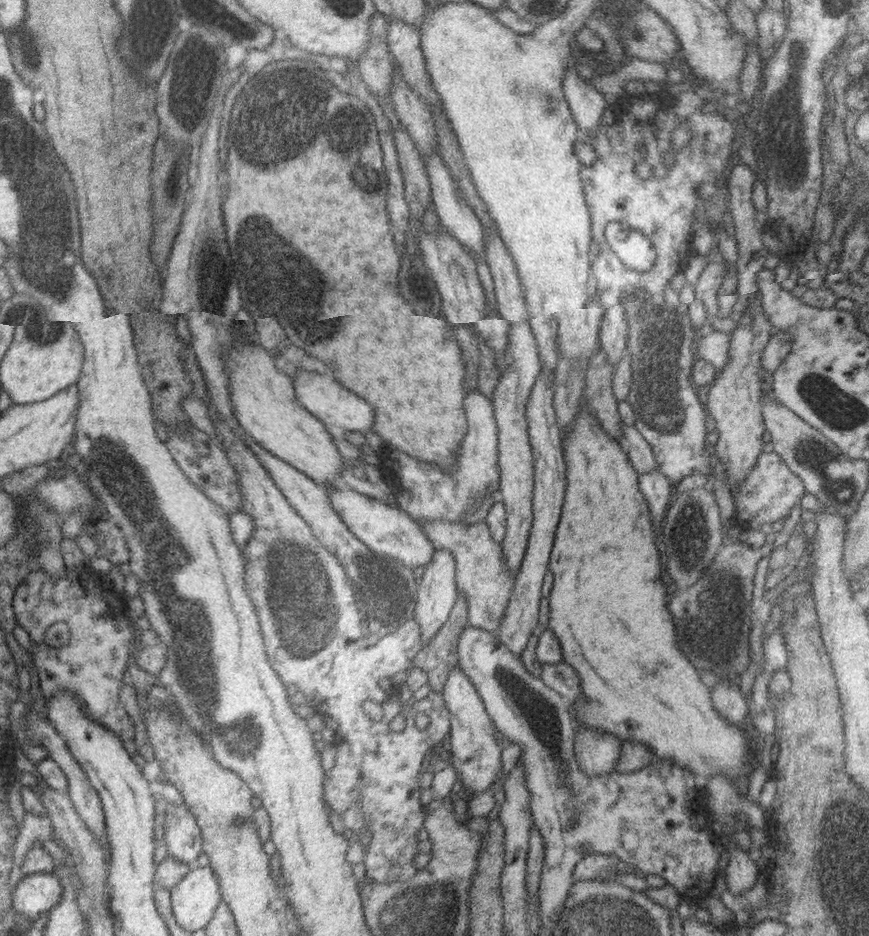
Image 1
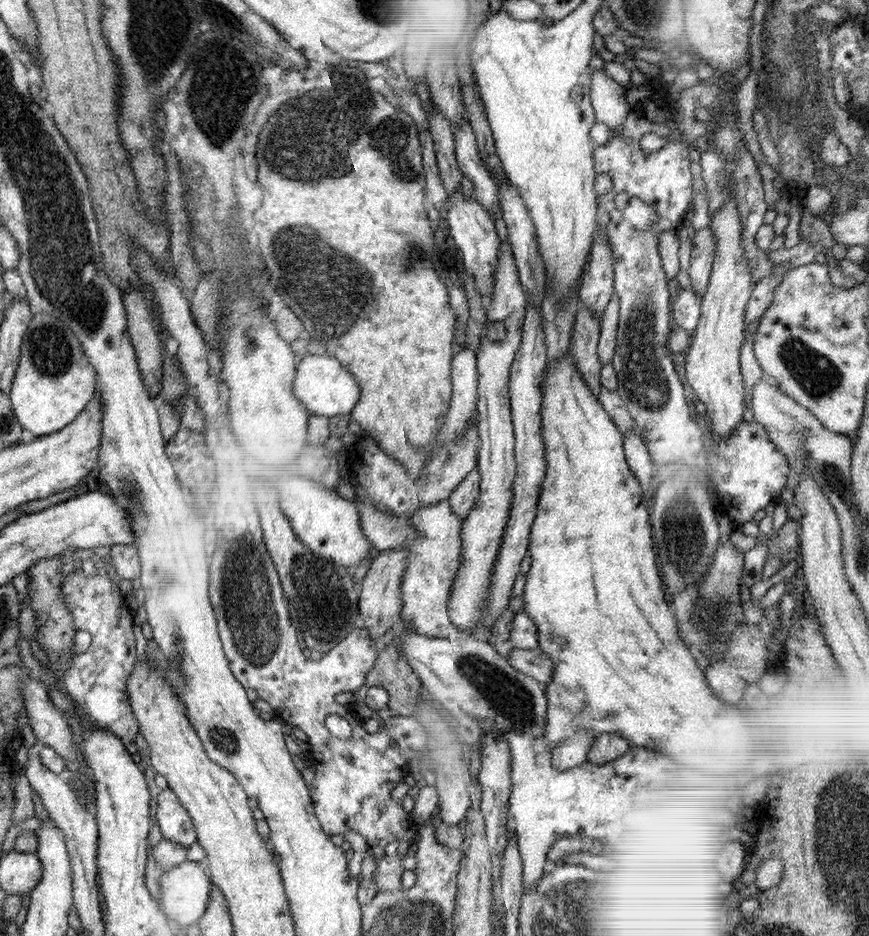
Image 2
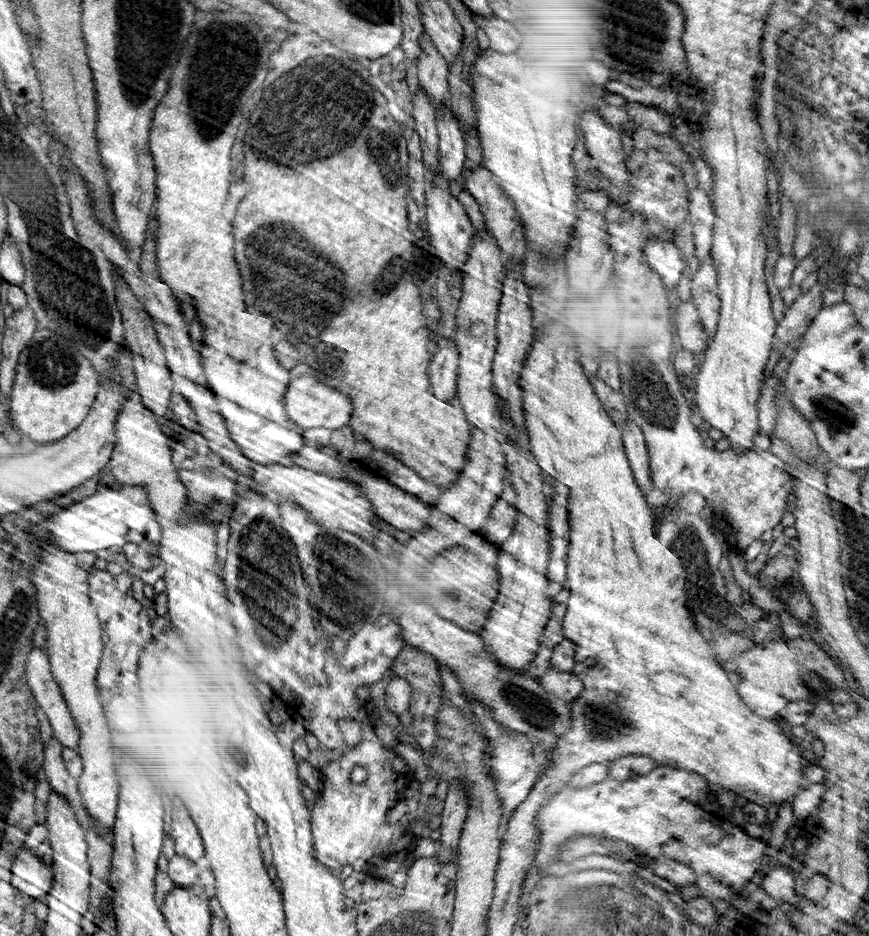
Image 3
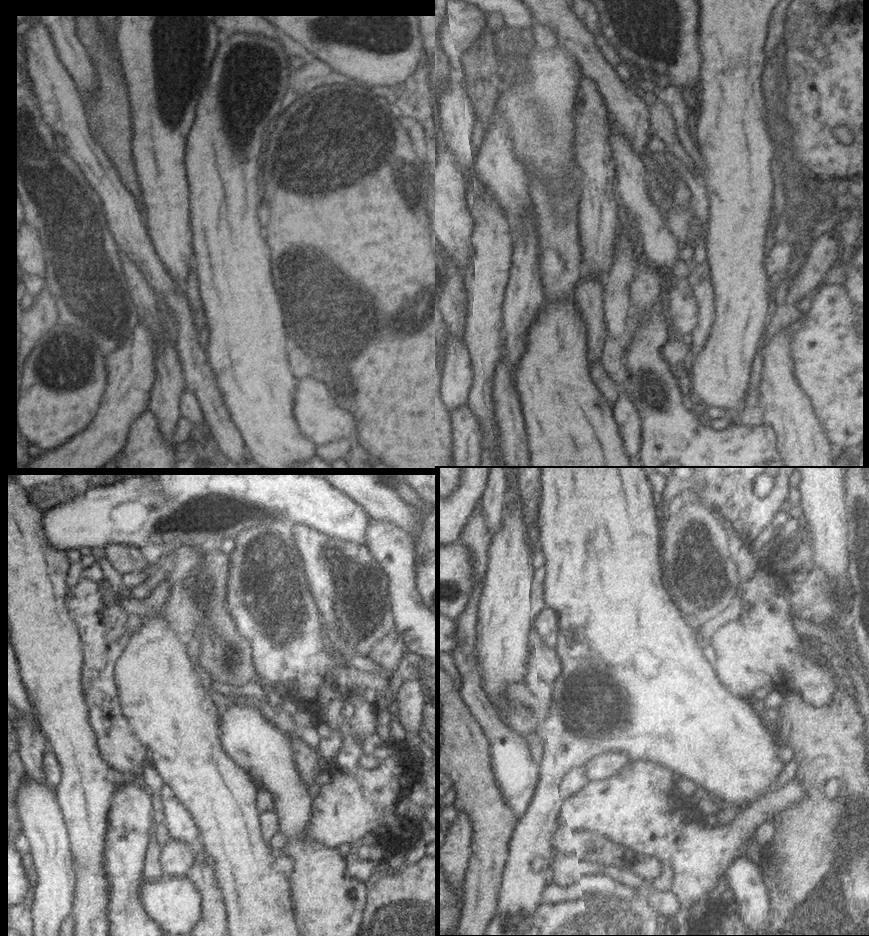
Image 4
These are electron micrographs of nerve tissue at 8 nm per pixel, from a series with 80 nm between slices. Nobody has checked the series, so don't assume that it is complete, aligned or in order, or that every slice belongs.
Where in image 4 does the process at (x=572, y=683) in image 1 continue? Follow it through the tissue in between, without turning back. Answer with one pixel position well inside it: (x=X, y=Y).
(x=544, y=662)

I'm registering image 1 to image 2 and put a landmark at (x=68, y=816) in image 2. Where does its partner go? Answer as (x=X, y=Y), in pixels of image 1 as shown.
(x=76, y=834)

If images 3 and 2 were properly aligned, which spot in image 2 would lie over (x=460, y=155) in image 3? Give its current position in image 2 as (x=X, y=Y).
(x=474, y=140)

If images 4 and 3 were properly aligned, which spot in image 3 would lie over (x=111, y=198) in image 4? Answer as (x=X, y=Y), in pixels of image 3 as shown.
(x=69, y=180)

